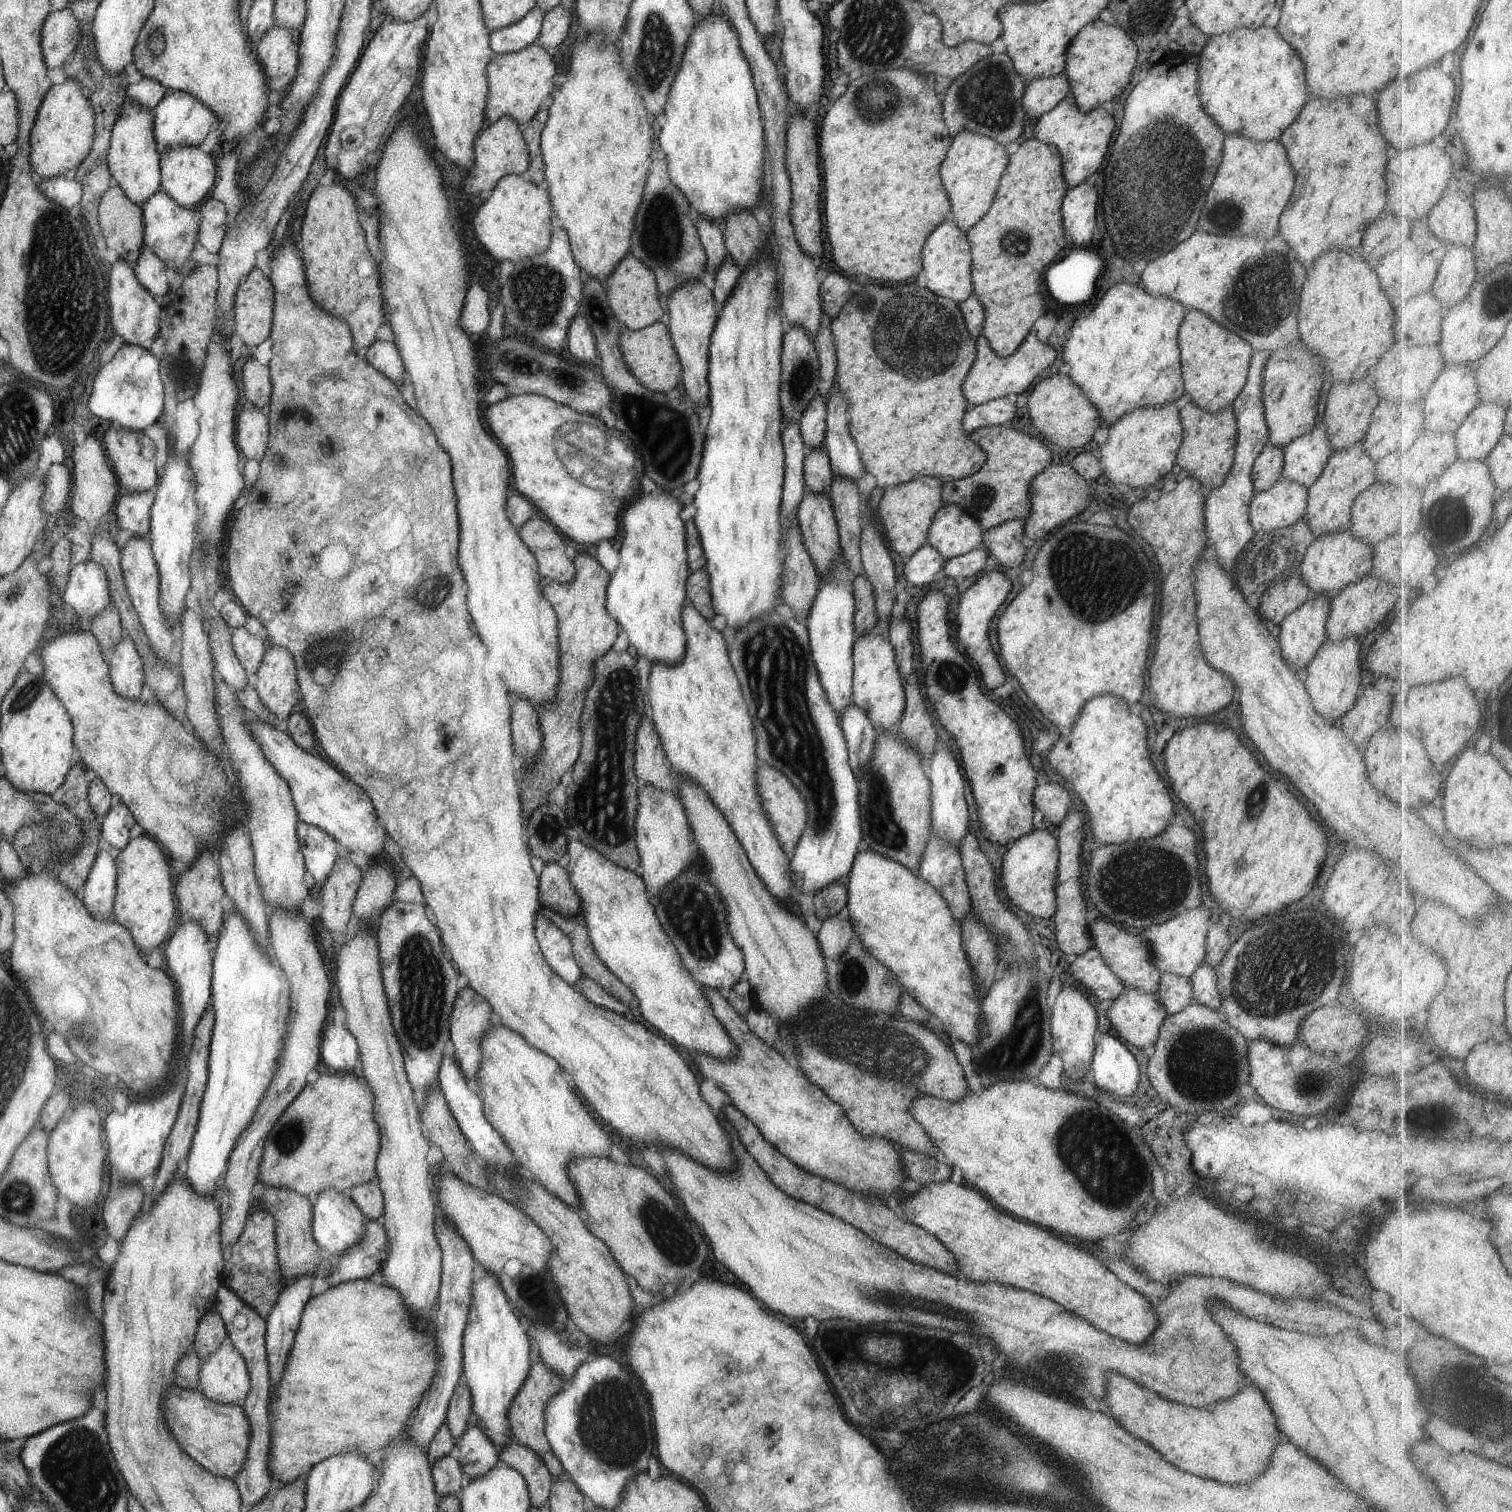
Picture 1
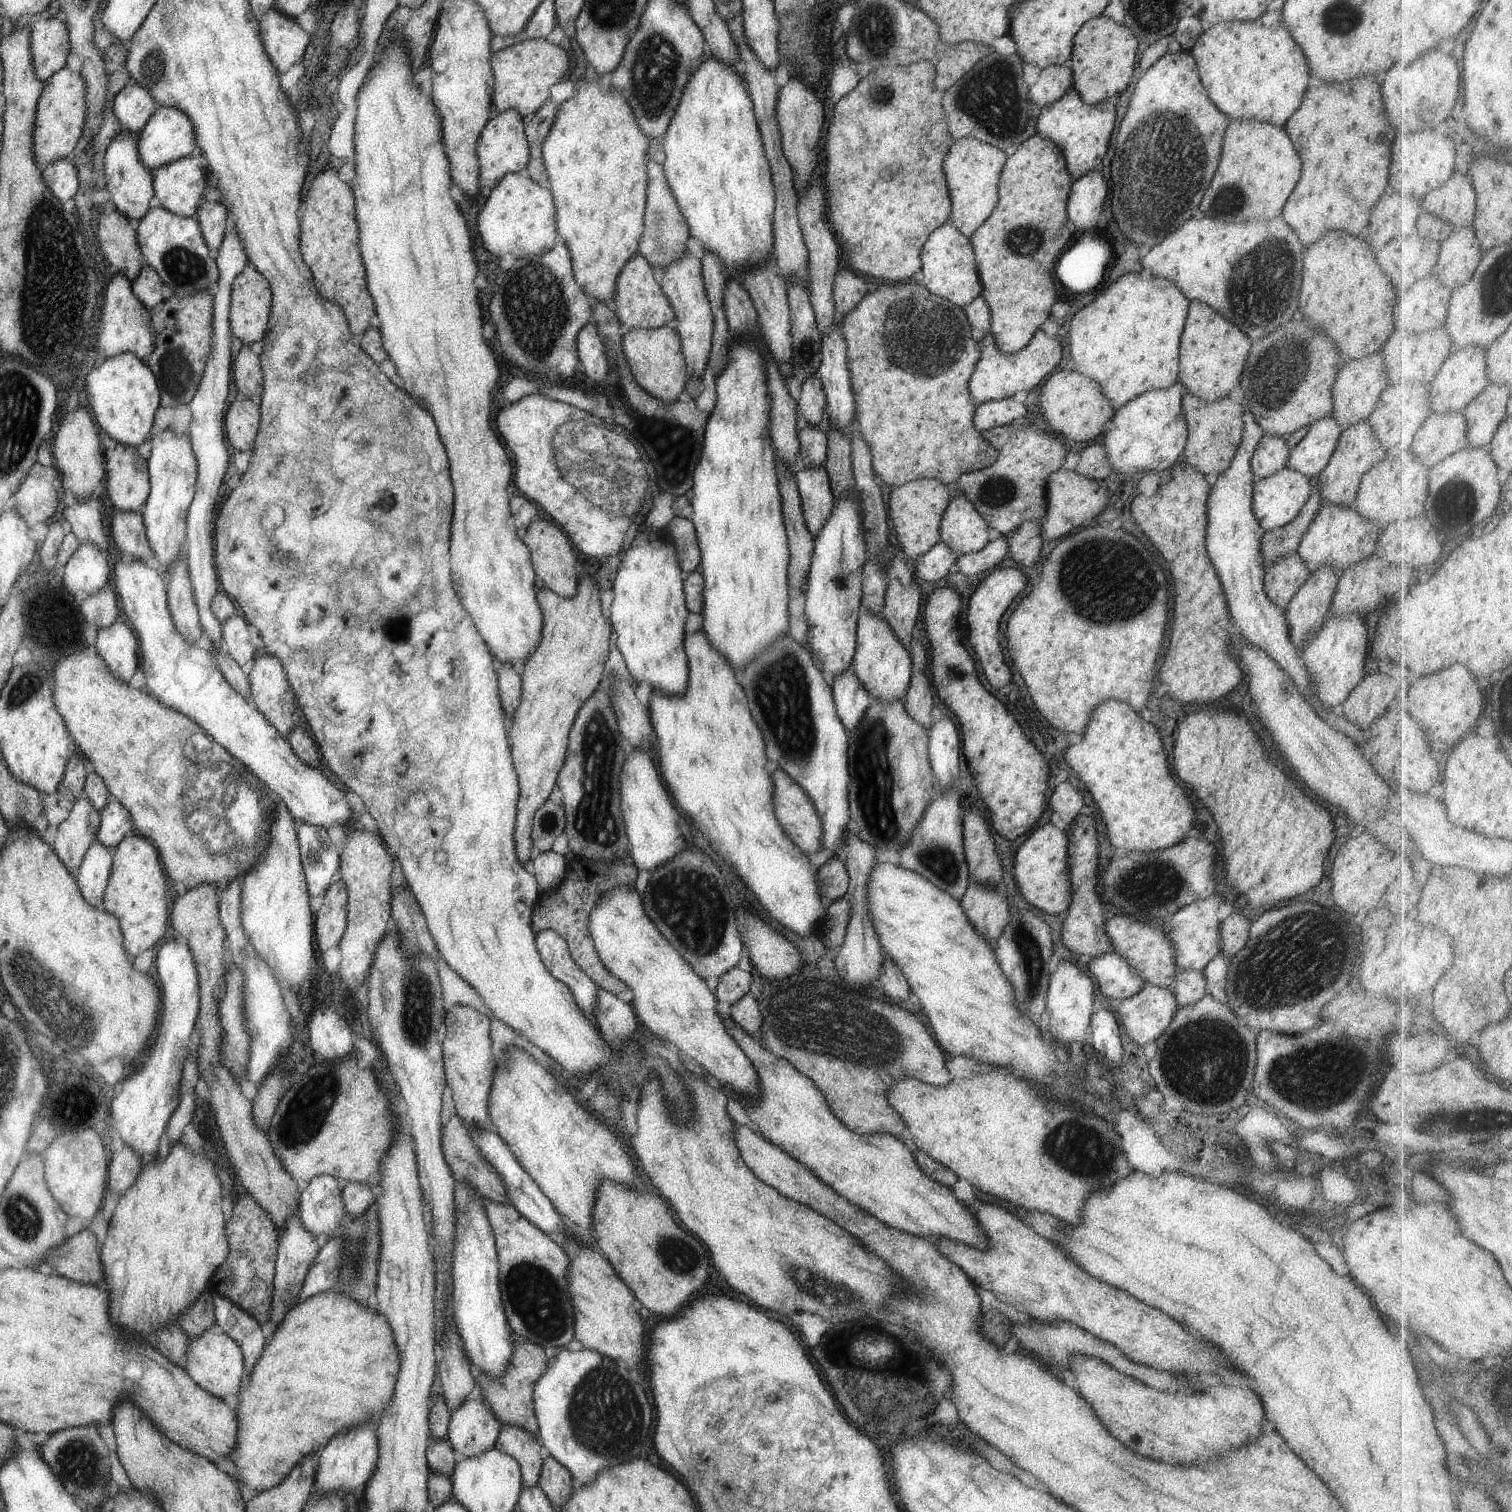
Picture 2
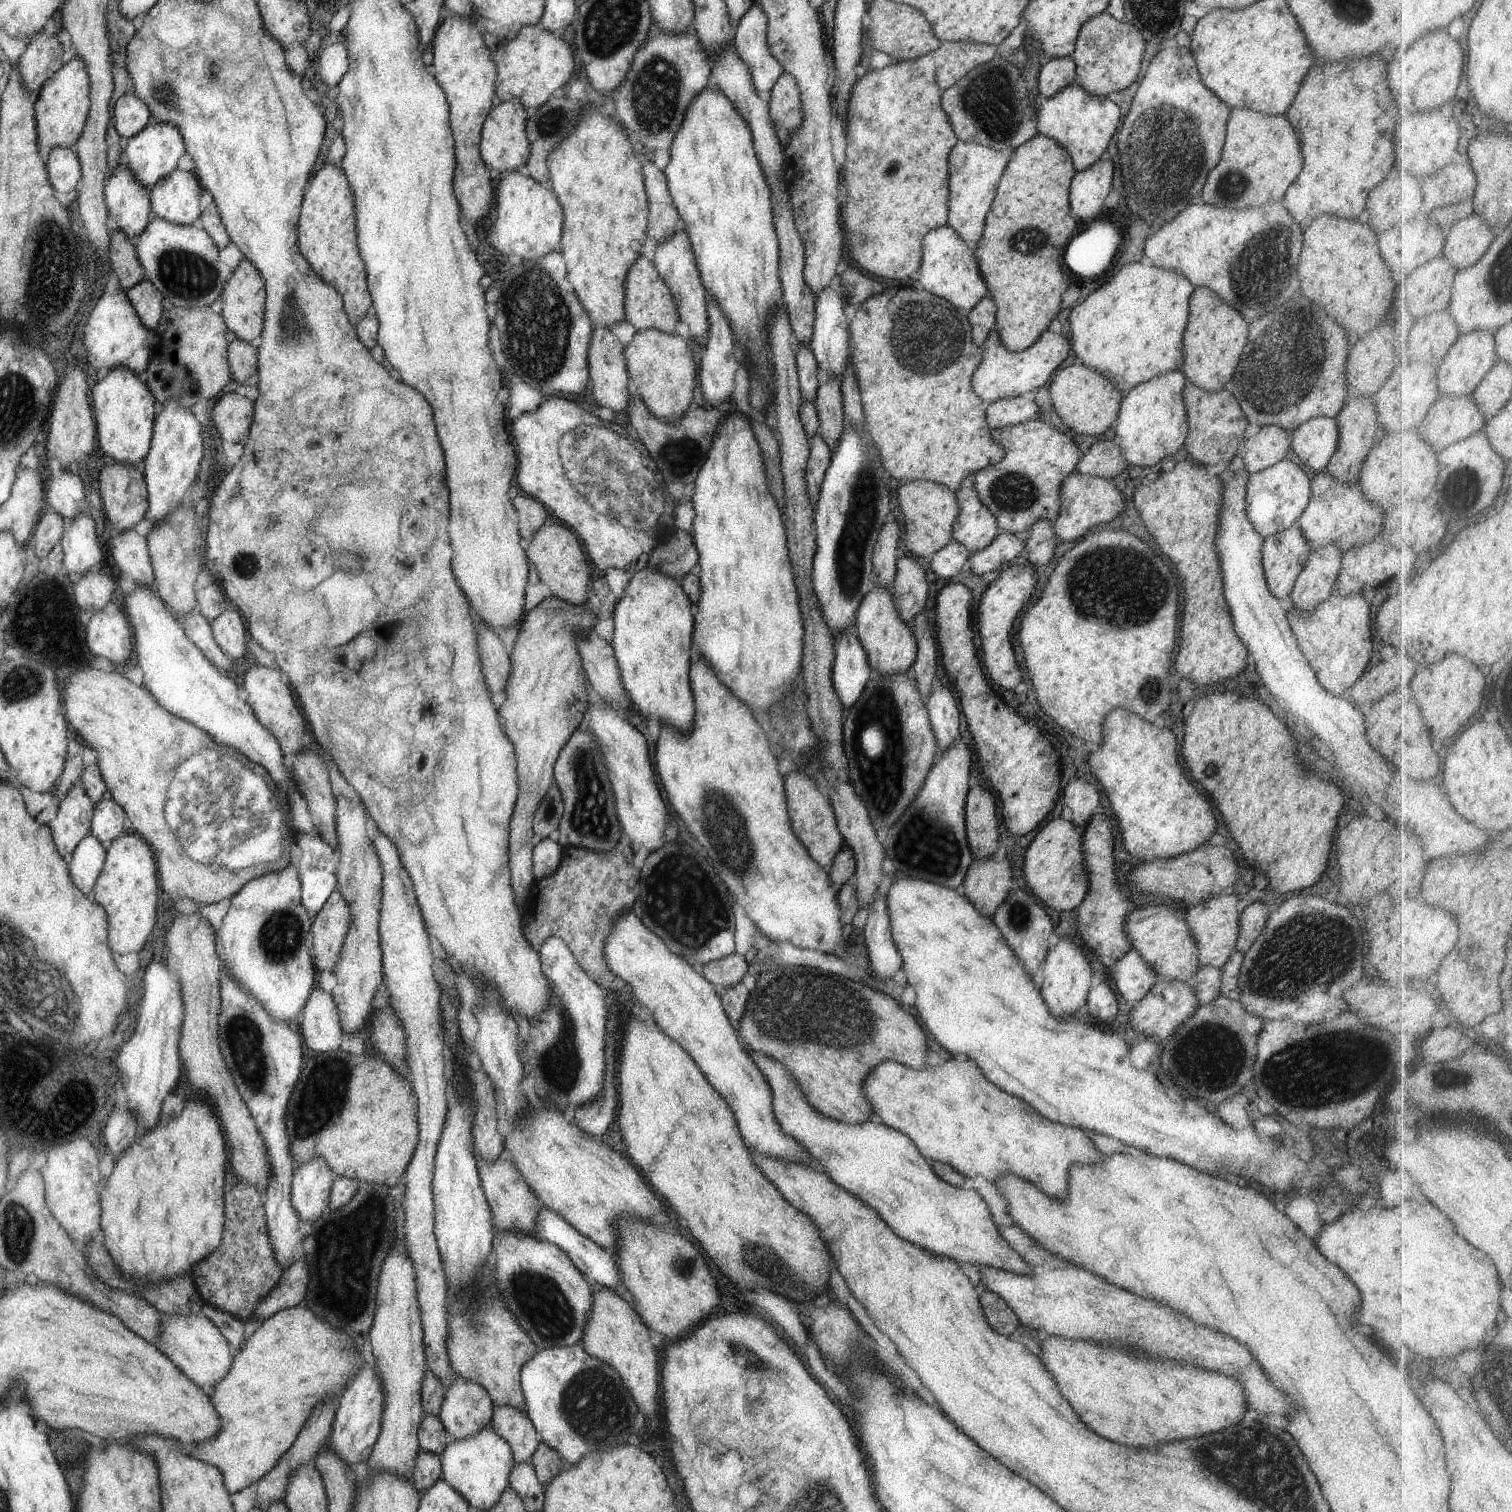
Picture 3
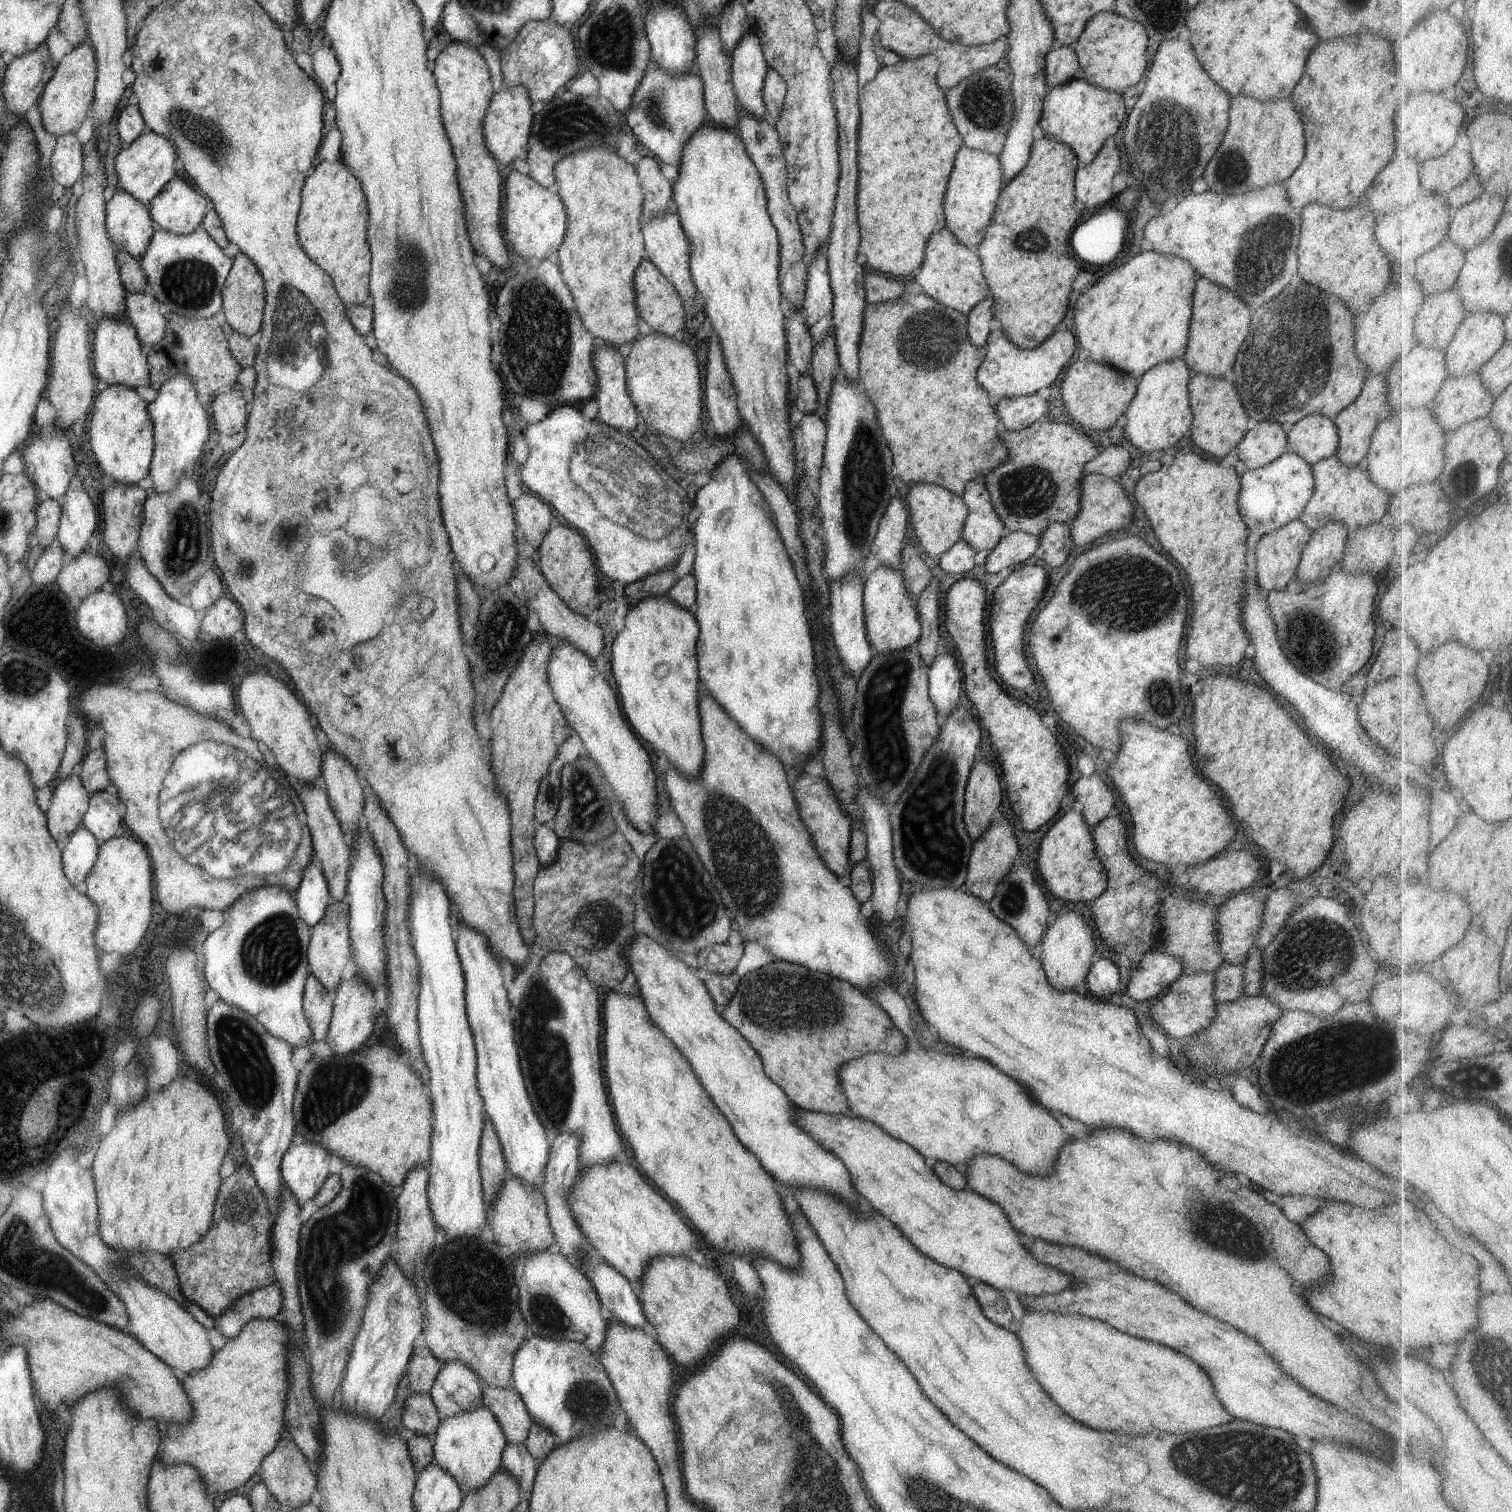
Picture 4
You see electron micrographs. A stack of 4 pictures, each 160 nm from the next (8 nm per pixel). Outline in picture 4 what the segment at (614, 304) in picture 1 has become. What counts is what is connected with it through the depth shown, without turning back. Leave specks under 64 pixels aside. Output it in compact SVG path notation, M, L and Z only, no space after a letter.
M644 259L636 268L633 278L635 290L635 308L637 316L641 318L656 333L674 336L678 330L684 330L687 304L683 302L678 291L669 280L654 266L653 262Z

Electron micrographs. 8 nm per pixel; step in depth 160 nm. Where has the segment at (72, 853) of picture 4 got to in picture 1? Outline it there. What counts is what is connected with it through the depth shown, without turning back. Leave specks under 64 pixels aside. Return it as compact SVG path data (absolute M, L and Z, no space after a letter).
M102 851L94 859L80 894L85 907L99 921L114 921L114 906L117 896L118 868L116 860L108 852Z

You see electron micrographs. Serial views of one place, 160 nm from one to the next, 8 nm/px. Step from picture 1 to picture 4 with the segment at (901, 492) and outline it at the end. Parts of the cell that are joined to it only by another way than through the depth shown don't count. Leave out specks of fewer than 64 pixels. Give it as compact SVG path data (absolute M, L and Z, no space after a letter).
M916 483L911 484L908 490L906 504L916 543L924 550L927 557L944 554L961 539L962 527L969 515L969 508L962 497L932 483Z

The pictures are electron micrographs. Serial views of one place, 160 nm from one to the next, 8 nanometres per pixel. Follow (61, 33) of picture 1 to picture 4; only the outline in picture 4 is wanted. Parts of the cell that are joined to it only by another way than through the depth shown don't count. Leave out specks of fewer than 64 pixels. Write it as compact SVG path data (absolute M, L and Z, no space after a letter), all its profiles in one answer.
M44 43L28 54L14 57L2 80L5 112L24 117L30 107L38 104L38 98L56 68Z

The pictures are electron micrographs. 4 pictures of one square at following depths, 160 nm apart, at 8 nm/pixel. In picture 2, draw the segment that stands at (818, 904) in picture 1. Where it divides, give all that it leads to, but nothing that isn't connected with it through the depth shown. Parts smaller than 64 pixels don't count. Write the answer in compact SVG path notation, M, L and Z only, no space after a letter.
M838 856L828 859L818 868L817 884L822 906L825 910L848 892L849 874Z

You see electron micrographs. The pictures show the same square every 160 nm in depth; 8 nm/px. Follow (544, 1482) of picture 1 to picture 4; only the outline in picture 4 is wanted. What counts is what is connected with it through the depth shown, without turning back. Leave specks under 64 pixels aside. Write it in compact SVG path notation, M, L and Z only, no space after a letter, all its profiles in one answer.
M482 1386L482 1406L496 1417L508 1444L524 1445L534 1420L526 1410L521 1396L513 1388Z

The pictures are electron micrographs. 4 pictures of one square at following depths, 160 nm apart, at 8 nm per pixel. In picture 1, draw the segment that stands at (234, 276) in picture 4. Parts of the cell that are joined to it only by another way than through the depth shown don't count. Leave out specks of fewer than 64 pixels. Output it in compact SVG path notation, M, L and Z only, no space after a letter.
M254 267L247 279L238 286L234 303L234 333L239 338L239 344L258 346L270 336L272 324L272 302L276 302L276 290L272 290L270 278L258 267Z

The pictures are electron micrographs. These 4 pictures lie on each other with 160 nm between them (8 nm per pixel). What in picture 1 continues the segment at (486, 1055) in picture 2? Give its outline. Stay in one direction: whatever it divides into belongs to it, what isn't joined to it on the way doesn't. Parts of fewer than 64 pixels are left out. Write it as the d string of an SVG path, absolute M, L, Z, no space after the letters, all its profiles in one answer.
M472 987L462 989L450 1018L452 1054L460 1063L466 1078L473 1081L480 1070L483 1034L492 1026L493 1008Z

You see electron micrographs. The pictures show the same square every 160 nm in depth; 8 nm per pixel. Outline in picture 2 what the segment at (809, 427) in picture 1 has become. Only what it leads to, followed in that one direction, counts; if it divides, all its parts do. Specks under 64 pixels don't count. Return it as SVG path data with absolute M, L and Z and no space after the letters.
M816 374L801 384L801 392L797 395L798 410L809 425L818 427L824 424L825 404L823 384Z

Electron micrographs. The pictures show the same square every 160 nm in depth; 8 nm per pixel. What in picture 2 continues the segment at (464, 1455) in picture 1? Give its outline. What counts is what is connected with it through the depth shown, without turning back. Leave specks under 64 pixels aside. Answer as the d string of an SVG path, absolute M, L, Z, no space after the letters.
M465 1400L457 1411L452 1412L451 1420L447 1440L453 1445L458 1463L470 1457L480 1456L495 1448L502 1430L502 1422L492 1411L492 1406L488 1406L484 1400Z

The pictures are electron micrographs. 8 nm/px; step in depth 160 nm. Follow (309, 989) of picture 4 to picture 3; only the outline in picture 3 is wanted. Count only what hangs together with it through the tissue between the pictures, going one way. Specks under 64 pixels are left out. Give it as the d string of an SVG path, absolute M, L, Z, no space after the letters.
M314 989L298 1020L297 1028L304 1037L304 1046L314 1052L330 1052L341 1048L342 1030L337 1004L332 995Z

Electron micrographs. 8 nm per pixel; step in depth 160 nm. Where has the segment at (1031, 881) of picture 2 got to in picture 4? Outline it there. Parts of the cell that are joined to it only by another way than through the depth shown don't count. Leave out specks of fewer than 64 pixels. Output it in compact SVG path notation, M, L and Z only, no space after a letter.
M1070 809L1050 826L1038 848L1038 874L1042 876L1046 888L1056 898L1066 900L1068 907L1077 902L1090 904L1107 887L1107 874L1096 856L1091 831L1082 813Z

